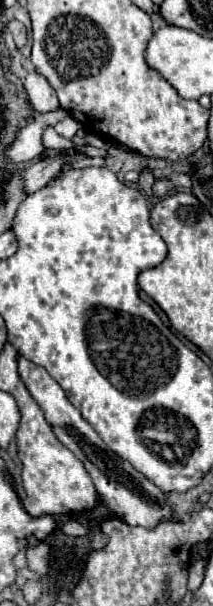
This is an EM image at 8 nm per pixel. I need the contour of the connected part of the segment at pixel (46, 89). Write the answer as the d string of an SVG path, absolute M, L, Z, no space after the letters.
M29 73L25 83L23 83L27 97L33 105L33 109L37 109L39 113L47 113L47 111L55 111L59 109L59 101L55 95L55 89L51 89L49 81L39 75L39 73Z

